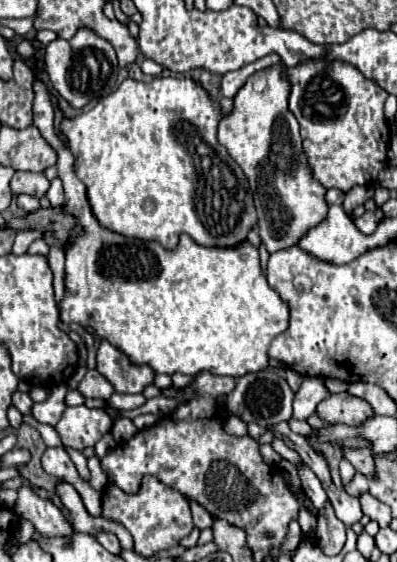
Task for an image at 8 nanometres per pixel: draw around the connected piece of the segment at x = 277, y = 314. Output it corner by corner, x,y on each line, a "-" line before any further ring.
23,38
23,40
17,44
17,54
19,54
21,58
27,58
29,64
31,64
31,70
33,70
33,92
35,92
35,102
33,102
33,124
39,128
41,136
47,140
47,144
49,144
49,146
55,150
55,154
57,154
55,168
57,168
57,172
59,172
59,178
61,178
61,182
63,182
63,192
65,192
65,198
63,198
63,212
67,212
69,216
73,216
73,218
77,220
77,224
75,224
75,228
71,230
71,236
69,236
69,240
67,240
67,248
65,248
65,256
67,256
67,260
65,260
65,296
63,296
63,300
59,302
59,320
61,320
63,324
75,322
75,324
79,324
79,326
91,326
91,328
95,330
95,334
97,334
101,340
107,340
109,344
113,344
115,348
119,348
119,350
131,360
131,364
137,364
137,366
147,364
147,366
151,366
157,374
163,372
163,374
173,376
173,374
181,372
181,374
197,376
201,370
207,370
207,372
211,372
211,374
221,374
221,376
239,378
239,376
245,376
245,374
249,374
249,372
259,372
259,370
267,368
267,366
269,366
267,350
269,350
269,346
271,346
273,338
287,330
287,324
289,324
289,308
287,308
287,304
279,298
279,294
267,284
267,278
263,276
261,266
259,266
259,252
257,252
249,242
241,242
241,244
239,244
237,248
233,248
233,250
229,250
229,248
205,248
205,246
195,244
187,234
181,236
179,246
177,246
175,250
165,250
159,242
145,242
145,240
129,238
129,236
123,236
123,234
117,234
117,232
113,232
113,230
103,228
103,226
97,222
97,218
93,216
93,212
91,212
91,204
89,204
89,200
87,200
87,188
85,188
85,184
83,184
83,182
77,178
77,174
75,174
75,166
73,166
73,164
75,164
75,158
73,158
71,150
65,146
65,142
59,138
57,128
55,128
55,124
53,124
53,120
55,120
55,108
53,108
53,104
51,104
47,86
39,80
41,64
39,64
39,60
37,60
37,48
31,44
29,38

